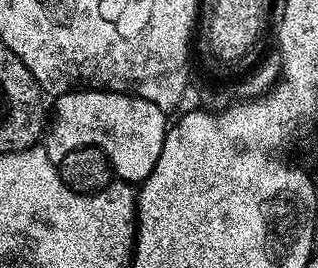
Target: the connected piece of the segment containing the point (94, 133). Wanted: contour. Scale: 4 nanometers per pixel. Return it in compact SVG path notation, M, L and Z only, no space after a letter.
M104 89L63 93L54 101L57 102L54 105L52 102L51 116L43 133L43 147L47 151L47 159L60 163L65 156L71 155L71 151L90 145L107 155L114 174L126 183L140 183L147 179L147 175L151 175L155 163L159 163L159 151L163 151L167 128L166 110L155 107L155 103L147 99L133 97L130 93L107 93Z

